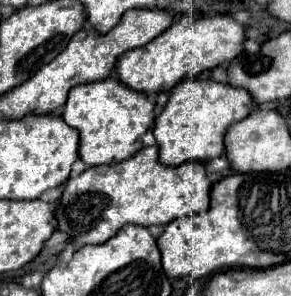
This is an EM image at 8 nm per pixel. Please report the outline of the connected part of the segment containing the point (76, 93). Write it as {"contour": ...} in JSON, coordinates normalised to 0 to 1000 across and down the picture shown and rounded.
{"contour":[[[378,257],[364,270],[254,291],[234,318],[213,399],[275,446],[275,541],[302,561],[344,561],[419,547],[495,500],[481,459],[522,432],[536,399],[529,365],[536,345],[522,331],[405,277],[399,257]]]}

